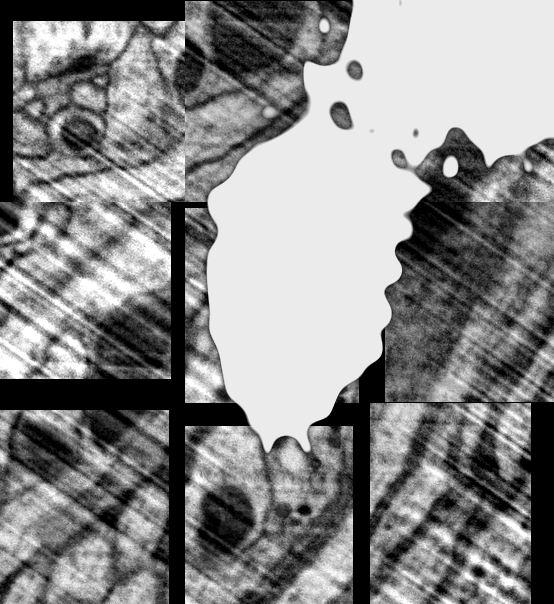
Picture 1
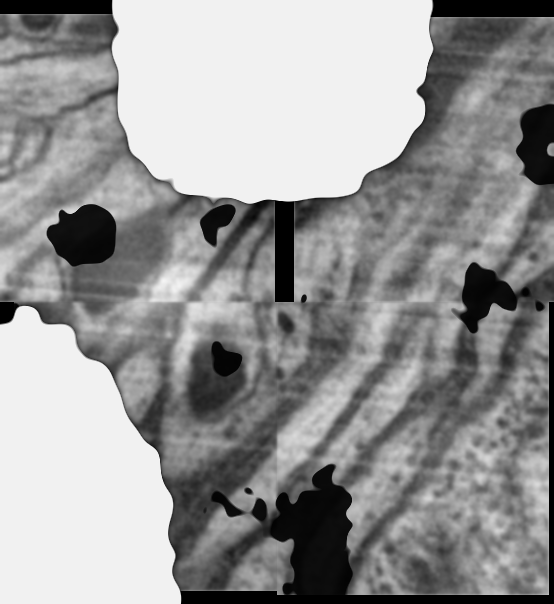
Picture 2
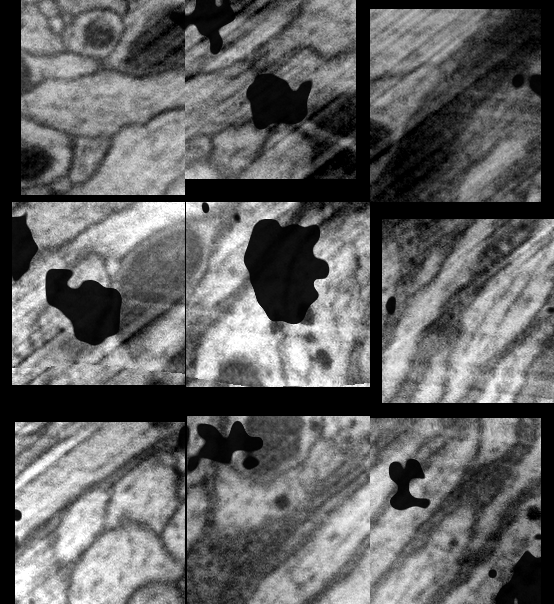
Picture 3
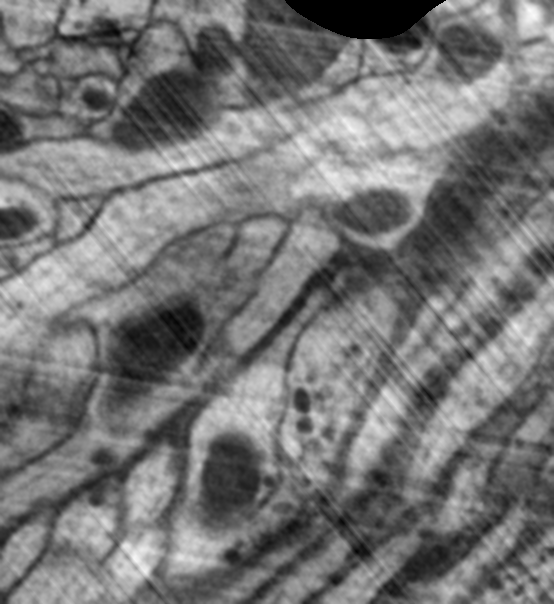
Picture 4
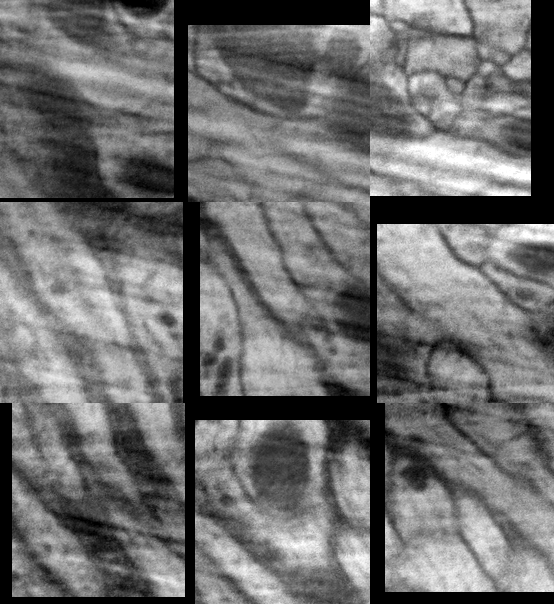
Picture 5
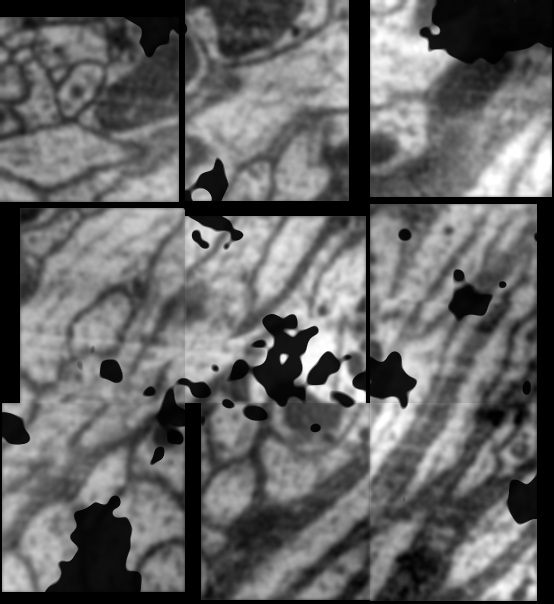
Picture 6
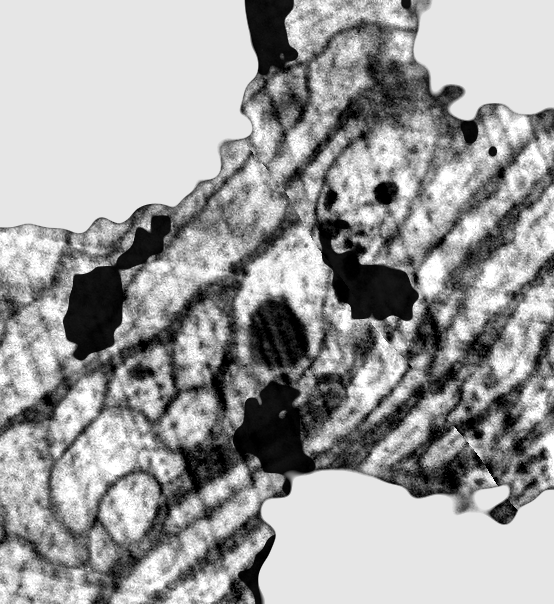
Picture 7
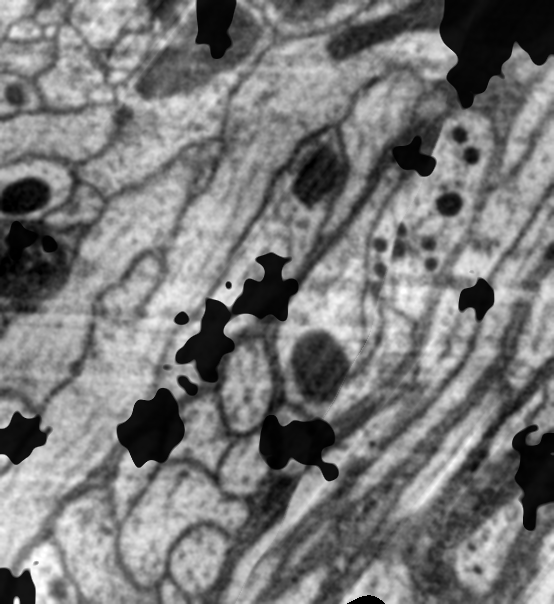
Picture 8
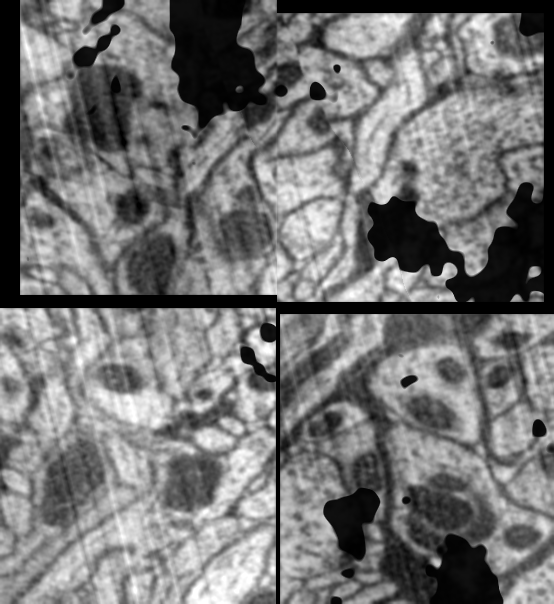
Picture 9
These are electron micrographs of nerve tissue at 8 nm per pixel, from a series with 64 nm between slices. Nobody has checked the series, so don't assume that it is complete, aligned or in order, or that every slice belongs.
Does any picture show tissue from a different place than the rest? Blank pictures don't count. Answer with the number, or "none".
9

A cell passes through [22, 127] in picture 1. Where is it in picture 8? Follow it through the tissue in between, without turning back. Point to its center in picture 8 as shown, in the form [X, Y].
[26, 60]

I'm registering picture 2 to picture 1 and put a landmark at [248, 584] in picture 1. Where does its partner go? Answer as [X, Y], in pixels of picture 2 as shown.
[236, 443]

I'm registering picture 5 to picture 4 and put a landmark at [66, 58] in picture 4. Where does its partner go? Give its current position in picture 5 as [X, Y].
[460, 56]

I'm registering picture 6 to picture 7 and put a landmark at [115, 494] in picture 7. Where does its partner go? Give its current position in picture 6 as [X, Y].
[152, 557]

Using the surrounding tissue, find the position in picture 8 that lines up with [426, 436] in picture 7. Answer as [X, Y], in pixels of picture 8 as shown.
[497, 415]

